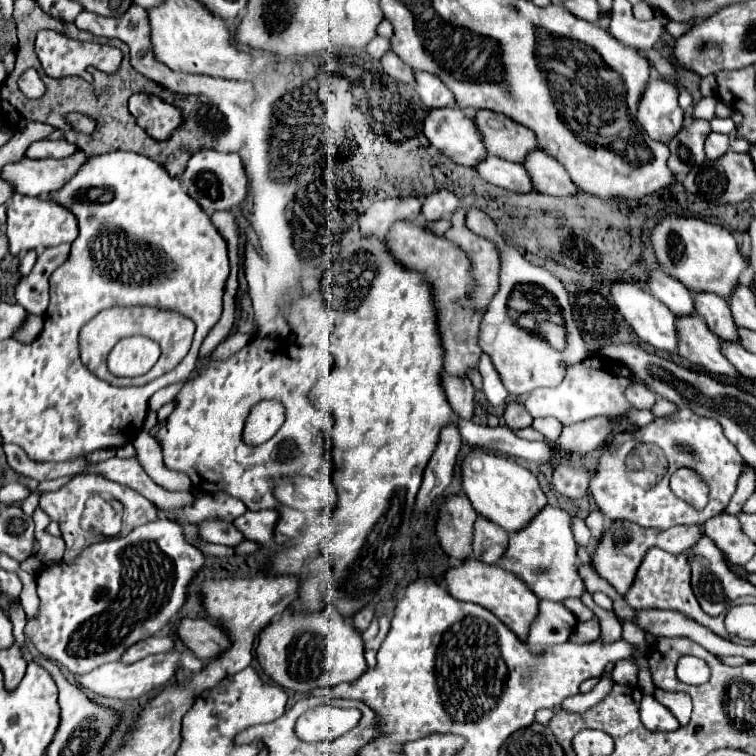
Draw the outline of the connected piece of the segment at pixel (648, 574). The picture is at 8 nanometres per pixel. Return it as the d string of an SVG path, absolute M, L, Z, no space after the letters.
M651 548L647 552L645 560L641 562L631 588L629 588L623 598L628 605L636 610L677 608L677 610L681 610L685 615L695 615L695 622L707 624L717 636L727 636L727 630L723 626L723 616L711 618L711 616L707 616L701 610L699 602L693 596L689 578L691 578L691 568L687 564L687 556L685 554L677 554L675 556L675 554L669 554L669 552L661 550L661 548Z

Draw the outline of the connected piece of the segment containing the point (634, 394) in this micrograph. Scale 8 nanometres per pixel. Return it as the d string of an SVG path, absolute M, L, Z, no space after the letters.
M631 384L631 388L627 388L625 396L631 406L643 408L643 410L649 410L653 406L653 402L657 400L657 396L649 388L645 388L643 384Z

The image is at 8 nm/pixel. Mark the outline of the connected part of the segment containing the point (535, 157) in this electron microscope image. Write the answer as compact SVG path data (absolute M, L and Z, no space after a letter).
M543 150L531 152L523 168L527 168L527 174L531 176L531 184L537 192L551 196L569 196L579 192L579 188L571 182L565 168L555 158L547 156Z

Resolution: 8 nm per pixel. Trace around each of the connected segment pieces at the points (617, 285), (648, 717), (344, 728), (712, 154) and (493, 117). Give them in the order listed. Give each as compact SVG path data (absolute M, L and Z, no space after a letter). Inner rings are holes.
M613 282L611 284L611 296L615 306L619 308L621 316L627 320L627 324L635 330L635 334L651 344L657 350L675 350L677 348L677 334L675 334L675 314L657 298L653 298L649 292L641 290L633 282Z
M643 694L641 700L641 722L647 730L661 730L661 732L669 732L669 730L677 730L679 722L675 720L675 716L663 706L659 704L651 694Z
M331 704L317 706L305 712L297 720L297 736L307 742L329 742L341 734L355 728L359 722L359 710L355 708L335 708Z
M711 132L711 134L707 136L707 142L705 142L707 158L715 160L715 158L723 156L727 150L729 150L729 136L717 134L717 132Z
M477 110L473 120L479 132L483 132L483 144L487 144L487 152L493 156L505 158L509 162L523 162L525 154L537 148L535 134L505 114Z

